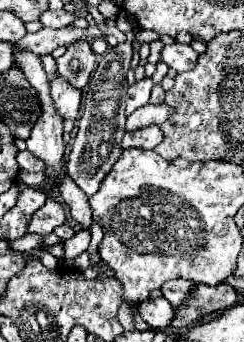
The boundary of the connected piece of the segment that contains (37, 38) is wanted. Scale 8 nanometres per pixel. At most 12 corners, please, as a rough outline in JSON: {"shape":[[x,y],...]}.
{"shape":[[79,27],[25,33],[21,49],[47,55],[59,45],[87,37]]}

